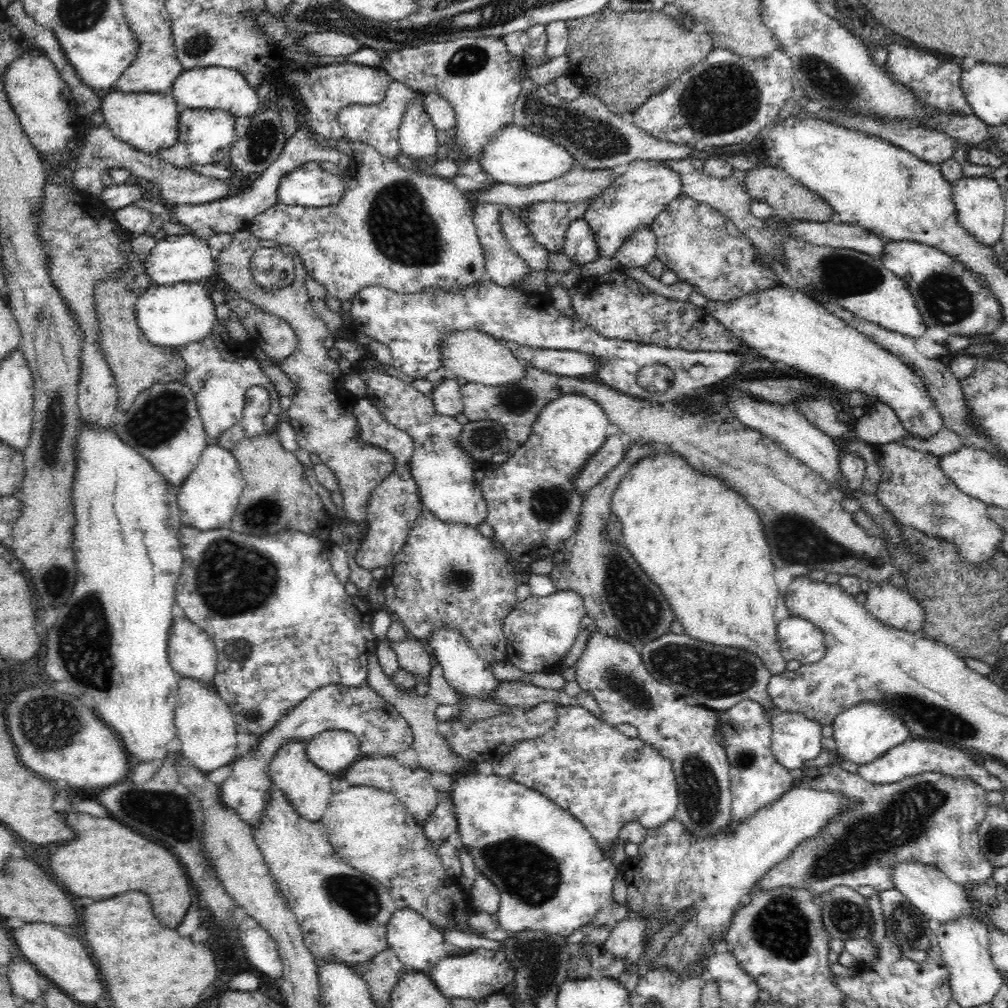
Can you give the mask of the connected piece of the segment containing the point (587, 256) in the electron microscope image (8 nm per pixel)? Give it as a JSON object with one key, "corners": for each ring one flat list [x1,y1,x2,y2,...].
{"corners":[[585,218,571,222,565,233,561,252,568,256,575,265,586,264,599,258,593,228,590,228]]}

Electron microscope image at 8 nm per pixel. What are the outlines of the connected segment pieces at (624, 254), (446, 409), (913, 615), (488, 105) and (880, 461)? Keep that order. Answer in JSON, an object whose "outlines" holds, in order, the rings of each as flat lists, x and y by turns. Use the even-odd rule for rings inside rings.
{"outlines":[[[651,225,636,228,624,240,614,254,620,264,620,269,624,268,644,268,657,251,657,236,651,229]],[[458,377,442,379,435,383,430,395,436,412,444,416,456,417,463,411,461,380]],[[892,584,871,585,866,593,866,611,880,623,917,636,922,635,924,609,919,600,906,589]],[[463,37,449,42,432,42,420,47,406,47,390,51,378,67,392,77,393,81,406,85,417,94,435,93,450,103,455,112,456,144,460,146,460,160,465,163,476,160,480,163,484,146,496,136,504,126,513,124,513,110,522,90,521,80,524,70,522,61,508,53,508,48,500,37]],[[899,442,875,445,875,459,881,470,878,500,898,524,917,528,929,536,936,536,954,544,958,555,968,563,987,561,1002,550,1006,533,989,518,987,506,980,500,958,490,939,467,939,457,920,452]]]}

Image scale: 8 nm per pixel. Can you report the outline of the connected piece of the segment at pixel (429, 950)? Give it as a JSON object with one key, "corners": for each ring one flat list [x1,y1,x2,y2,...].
{"corners":[[396,908,387,924,387,946,409,970,429,972,440,958,452,956,455,946,444,939,443,932,434,928,419,912,411,908]]}

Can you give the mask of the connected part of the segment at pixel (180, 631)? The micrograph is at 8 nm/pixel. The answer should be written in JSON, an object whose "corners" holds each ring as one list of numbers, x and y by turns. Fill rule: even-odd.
{"corners":[[185,616,172,620,168,653,170,666,180,678,201,680,213,686,217,670,217,649,197,624]]}

